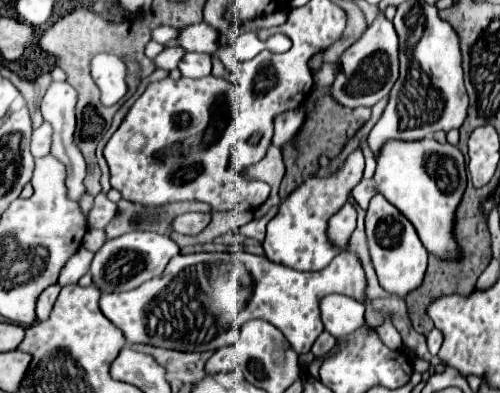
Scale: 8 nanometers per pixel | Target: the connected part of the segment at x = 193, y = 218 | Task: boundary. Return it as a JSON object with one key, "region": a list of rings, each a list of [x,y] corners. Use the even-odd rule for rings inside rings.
{"region":[[[188,213],[176,217],[171,223],[171,228],[182,235],[198,235],[210,221],[210,213]]]}

